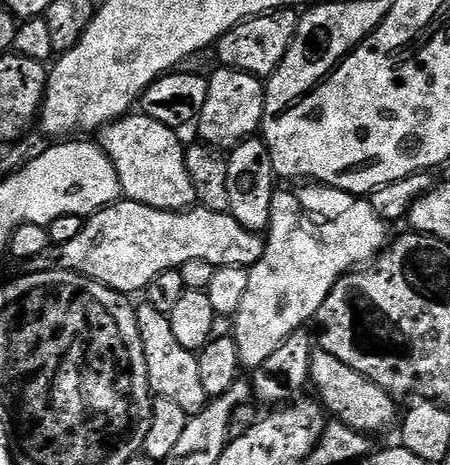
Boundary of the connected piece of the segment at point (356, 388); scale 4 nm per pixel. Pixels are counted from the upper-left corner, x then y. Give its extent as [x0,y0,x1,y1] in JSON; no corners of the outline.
[310,349,400,433]

